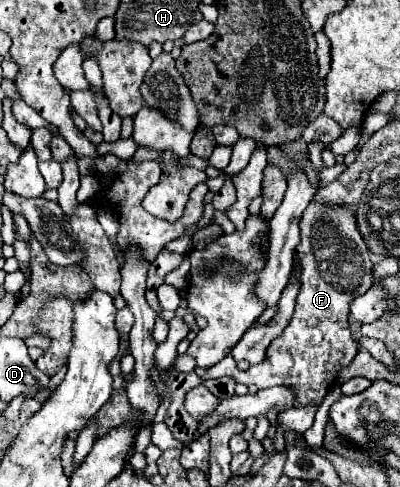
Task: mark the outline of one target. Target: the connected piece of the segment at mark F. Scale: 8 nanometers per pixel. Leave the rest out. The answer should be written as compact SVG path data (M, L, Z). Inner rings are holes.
M311 201L311 205L303 211L301 217L301 241L297 245L297 257L303 265L303 275L301 275L301 291L297 297L295 313L289 325L285 327L283 335L271 341L267 349L267 359L255 367L249 367L247 371L233 371L233 379L243 385L255 385L257 389L269 389L275 385L289 385L295 389L295 405L293 407L303 407L303 405L321 405L325 399L327 391L333 387L337 371L347 367L353 357L357 355L357 341L353 339L353 333L349 329L349 305L355 297L363 295L371 285L373 285L373 263L371 263L371 253L363 241L363 237L357 231L355 215L351 207L347 205L327 205L325 201Z

